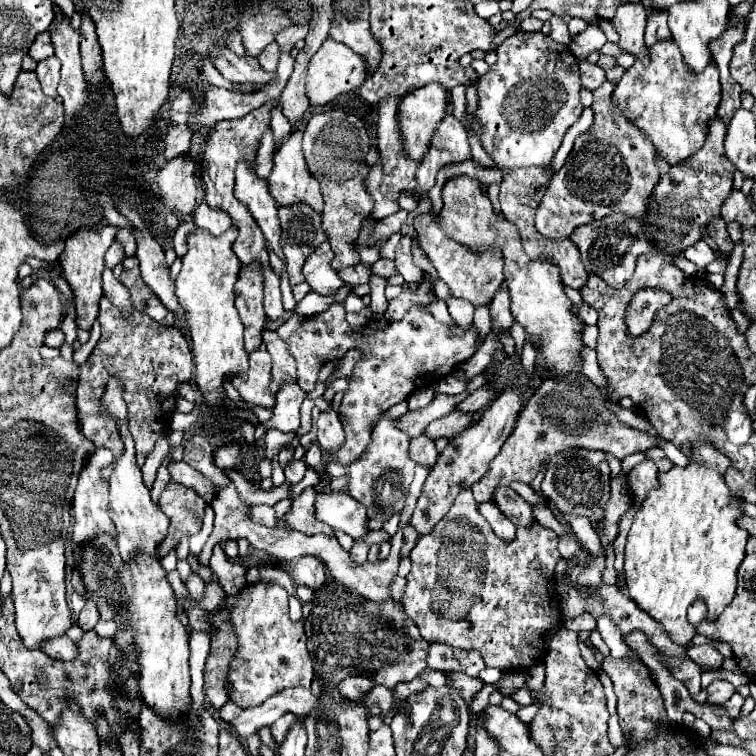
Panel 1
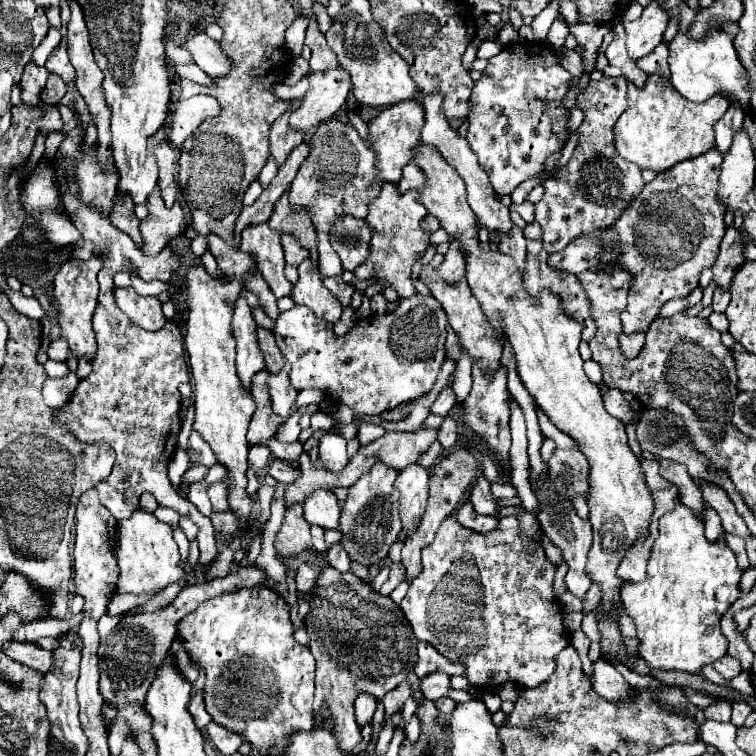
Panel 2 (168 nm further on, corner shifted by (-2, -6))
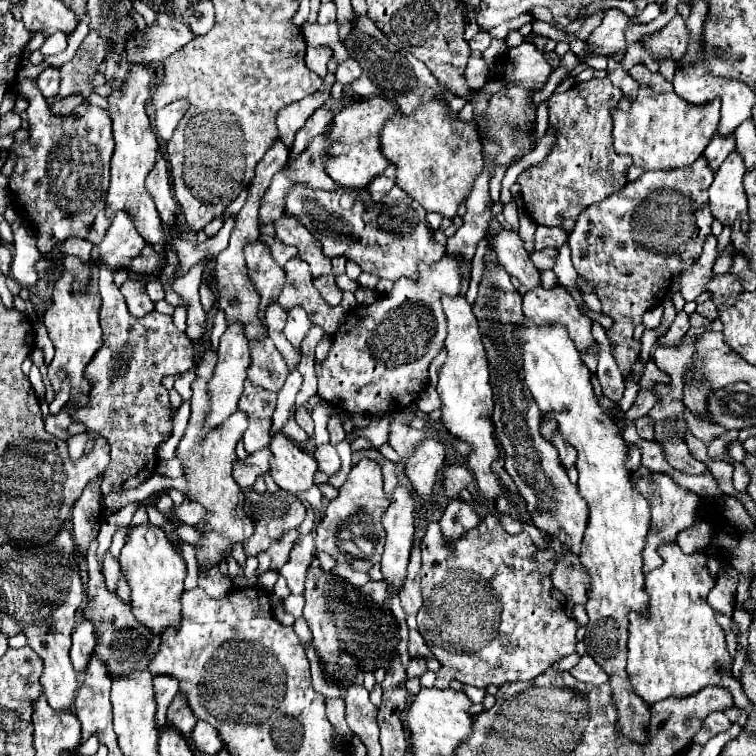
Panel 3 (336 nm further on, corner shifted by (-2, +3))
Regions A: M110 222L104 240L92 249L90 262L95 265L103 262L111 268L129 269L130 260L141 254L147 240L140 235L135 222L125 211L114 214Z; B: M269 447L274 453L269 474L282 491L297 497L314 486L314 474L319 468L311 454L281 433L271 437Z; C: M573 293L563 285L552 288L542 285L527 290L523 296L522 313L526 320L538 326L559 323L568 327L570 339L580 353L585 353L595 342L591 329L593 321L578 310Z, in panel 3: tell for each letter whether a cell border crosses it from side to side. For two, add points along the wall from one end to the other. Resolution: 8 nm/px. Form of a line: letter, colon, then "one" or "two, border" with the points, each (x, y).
A: one
B: one
C: one

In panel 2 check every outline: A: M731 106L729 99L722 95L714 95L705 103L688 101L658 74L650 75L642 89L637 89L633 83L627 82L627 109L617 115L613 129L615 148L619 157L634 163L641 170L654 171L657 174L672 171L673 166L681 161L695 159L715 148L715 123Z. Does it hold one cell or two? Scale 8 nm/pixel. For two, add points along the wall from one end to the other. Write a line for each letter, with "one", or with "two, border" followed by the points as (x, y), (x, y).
A: one

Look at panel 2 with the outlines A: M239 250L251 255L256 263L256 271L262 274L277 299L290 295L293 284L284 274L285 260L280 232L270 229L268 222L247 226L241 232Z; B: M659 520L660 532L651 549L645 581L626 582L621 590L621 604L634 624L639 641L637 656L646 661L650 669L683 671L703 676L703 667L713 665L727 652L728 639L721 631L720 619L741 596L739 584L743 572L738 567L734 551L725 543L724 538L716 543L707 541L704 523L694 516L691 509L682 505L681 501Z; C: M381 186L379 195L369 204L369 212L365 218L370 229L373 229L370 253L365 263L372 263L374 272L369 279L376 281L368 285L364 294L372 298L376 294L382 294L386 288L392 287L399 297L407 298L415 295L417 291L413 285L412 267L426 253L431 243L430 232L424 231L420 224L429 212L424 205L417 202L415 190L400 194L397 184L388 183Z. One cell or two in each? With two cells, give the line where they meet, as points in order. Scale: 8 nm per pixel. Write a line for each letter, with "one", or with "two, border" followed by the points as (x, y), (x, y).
A: one
B: one
C: one

